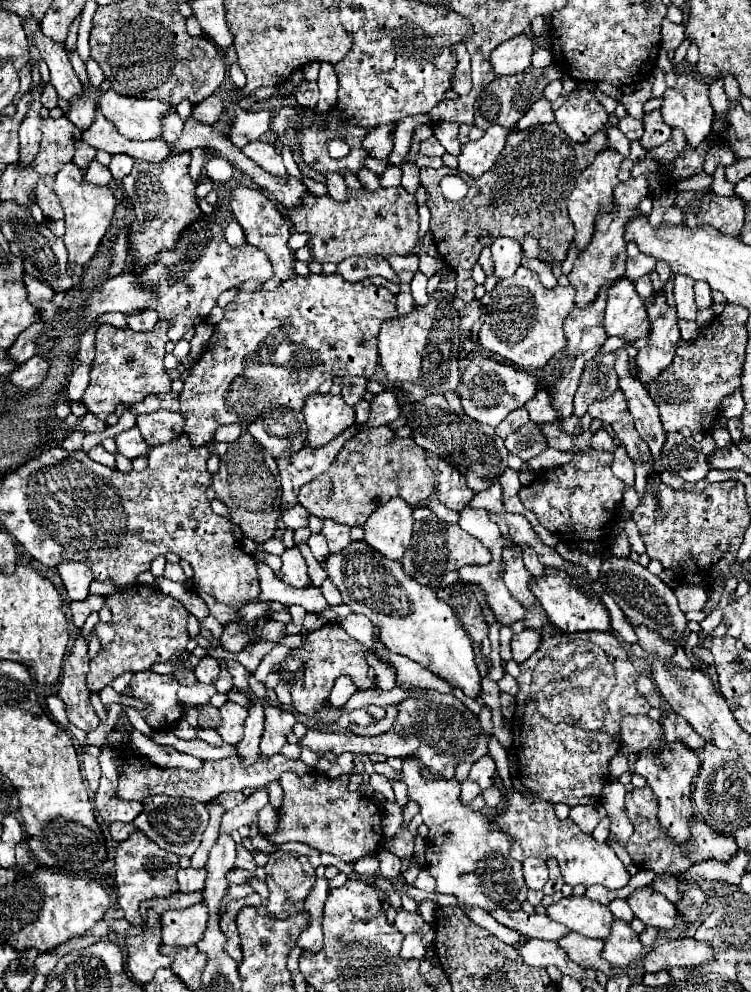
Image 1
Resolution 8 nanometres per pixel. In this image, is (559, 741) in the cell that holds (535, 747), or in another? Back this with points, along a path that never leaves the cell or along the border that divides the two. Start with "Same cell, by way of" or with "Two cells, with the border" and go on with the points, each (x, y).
Same cell, by way of (550, 751)

